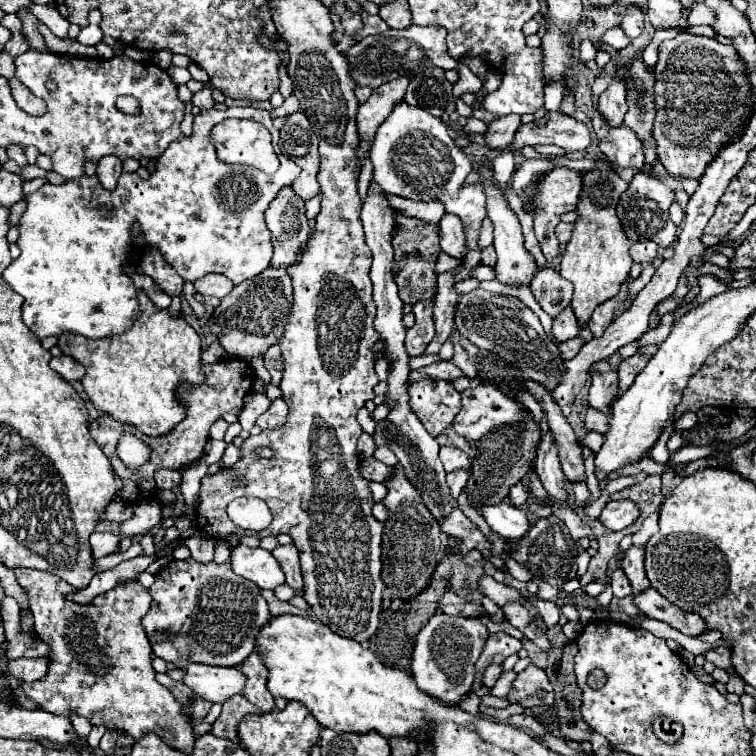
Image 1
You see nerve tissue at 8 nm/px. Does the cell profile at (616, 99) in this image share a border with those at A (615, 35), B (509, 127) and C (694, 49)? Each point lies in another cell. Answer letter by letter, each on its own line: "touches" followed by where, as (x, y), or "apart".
A: apart
B: apart
C: apart

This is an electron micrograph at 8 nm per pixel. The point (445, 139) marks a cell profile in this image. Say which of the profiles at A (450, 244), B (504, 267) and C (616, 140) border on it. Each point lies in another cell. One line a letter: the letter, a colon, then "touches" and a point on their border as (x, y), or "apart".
A: touches (462, 227)
B: touches (485, 199)
C: apart

